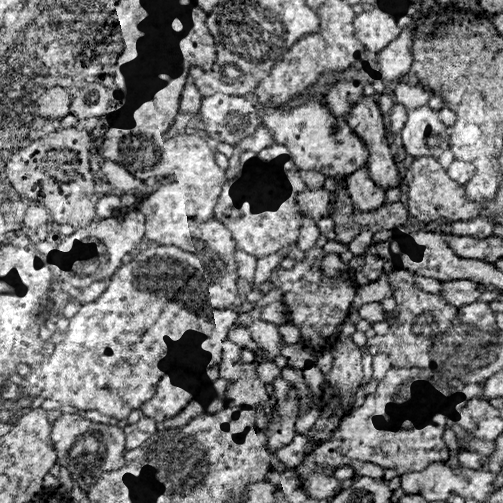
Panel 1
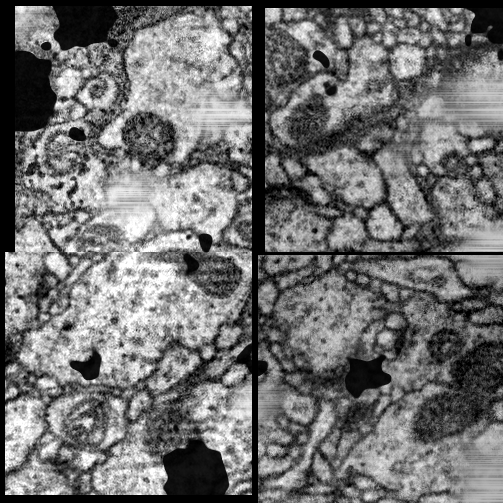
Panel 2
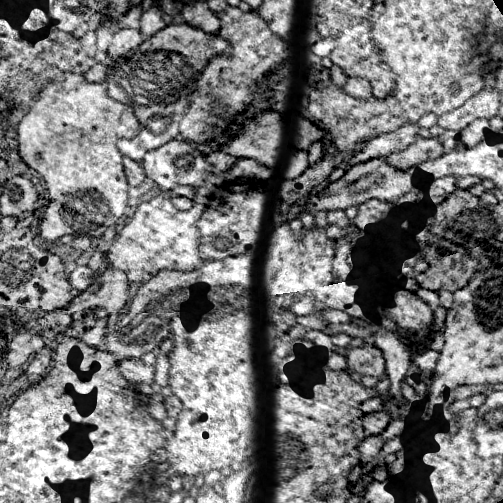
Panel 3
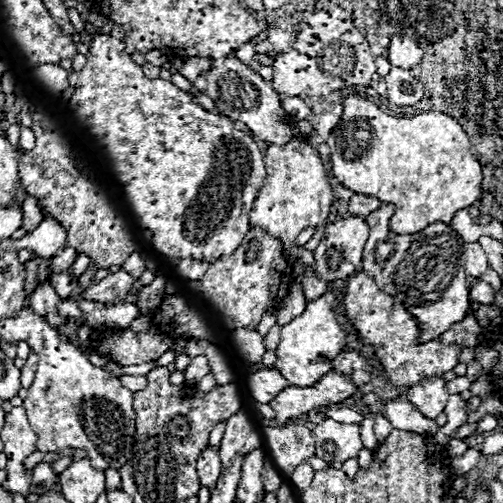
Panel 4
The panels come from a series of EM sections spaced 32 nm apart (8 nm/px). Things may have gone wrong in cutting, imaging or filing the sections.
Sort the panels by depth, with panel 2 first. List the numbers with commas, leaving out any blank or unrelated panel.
2, 3, 4, 1

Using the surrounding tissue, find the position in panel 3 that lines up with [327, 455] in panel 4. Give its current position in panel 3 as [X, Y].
[323, 76]

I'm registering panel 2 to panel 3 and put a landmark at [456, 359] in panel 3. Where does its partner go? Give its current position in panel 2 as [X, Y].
[373, 451]

